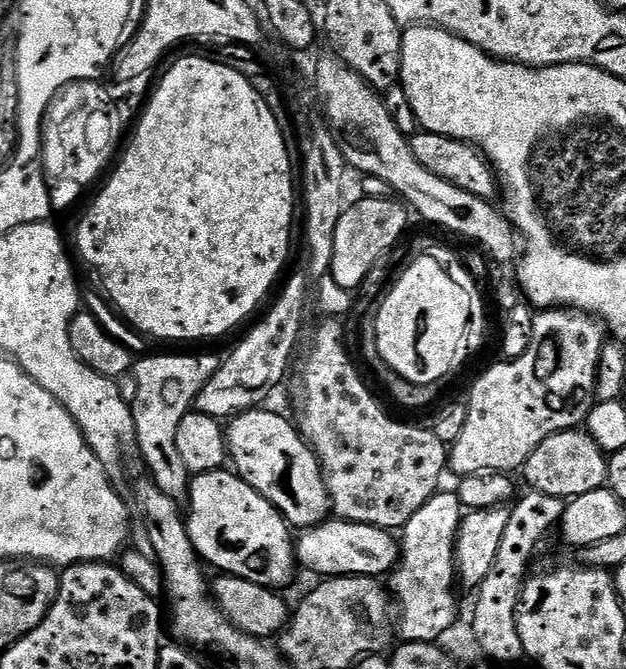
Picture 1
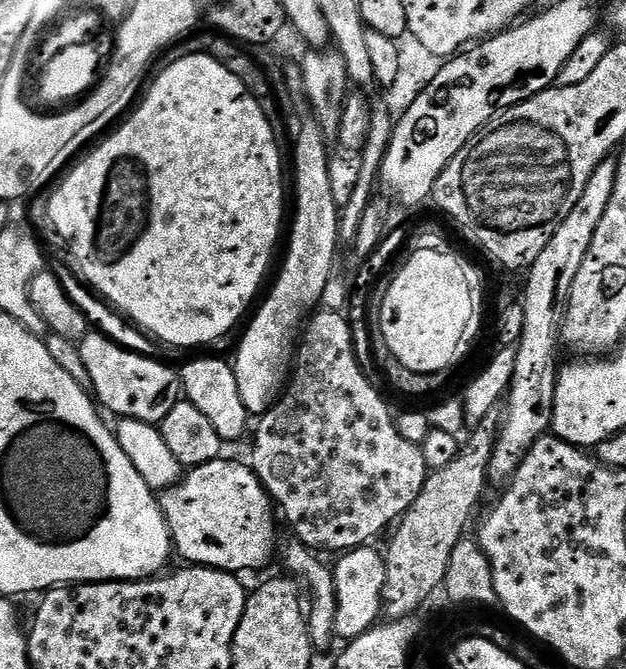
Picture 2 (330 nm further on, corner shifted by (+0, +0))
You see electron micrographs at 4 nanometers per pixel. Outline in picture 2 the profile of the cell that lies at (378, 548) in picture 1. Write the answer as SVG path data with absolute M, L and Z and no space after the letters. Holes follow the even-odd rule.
M227 458L206 462L191 469L180 483L163 493L159 501L175 551L179 555L181 552L188 559L185 561L189 565L245 574L251 568L266 567L276 552L277 513L274 511L274 501L247 463L239 464L238 461Z

